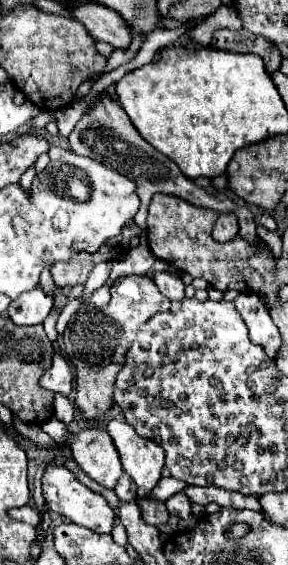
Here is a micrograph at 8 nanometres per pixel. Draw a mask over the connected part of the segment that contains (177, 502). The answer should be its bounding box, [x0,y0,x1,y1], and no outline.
[167,493,193,519]

